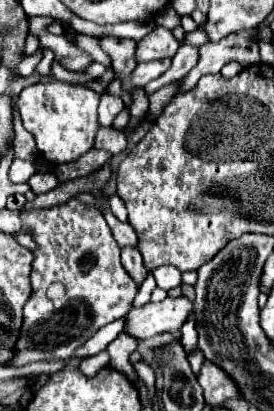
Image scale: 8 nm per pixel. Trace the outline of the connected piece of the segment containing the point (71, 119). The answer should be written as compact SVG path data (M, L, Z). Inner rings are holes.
M44 80L26 86L18 96L18 106L24 128L36 140L38 160L50 166L60 166L76 162L82 154L90 152L94 148L96 132L100 130L98 104L100 94L84 86L72 86L64 82L44 82Z

